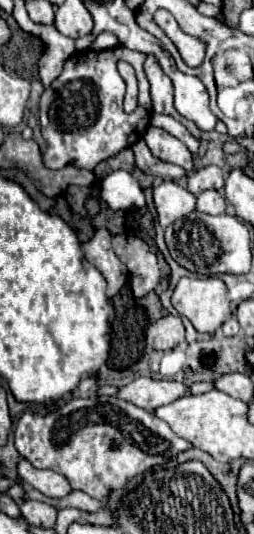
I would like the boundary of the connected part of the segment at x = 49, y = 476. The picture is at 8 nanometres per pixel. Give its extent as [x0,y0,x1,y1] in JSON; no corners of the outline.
[18,460,72,498]

